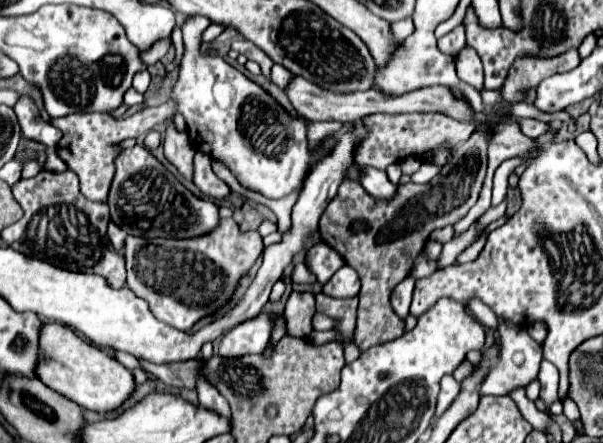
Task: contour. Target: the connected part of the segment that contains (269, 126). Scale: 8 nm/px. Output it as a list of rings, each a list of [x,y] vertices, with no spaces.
[[[189,18],[183,24],[181,30],[183,30],[183,42],[185,42],[185,54],[179,66],[179,80],[171,94],[171,98],[179,102],[179,112],[187,120],[191,144],[195,146],[195,150],[205,152],[211,158],[223,162],[243,188],[255,190],[265,198],[285,198],[291,192],[301,190],[313,166],[317,166],[317,162],[325,158],[331,152],[331,148],[337,144],[337,136],[329,136],[317,148],[309,148],[307,120],[303,116],[289,114],[265,88],[261,88],[247,76],[243,76],[225,60],[213,60],[199,52],[202,32],[208,26],[207,18]]]

